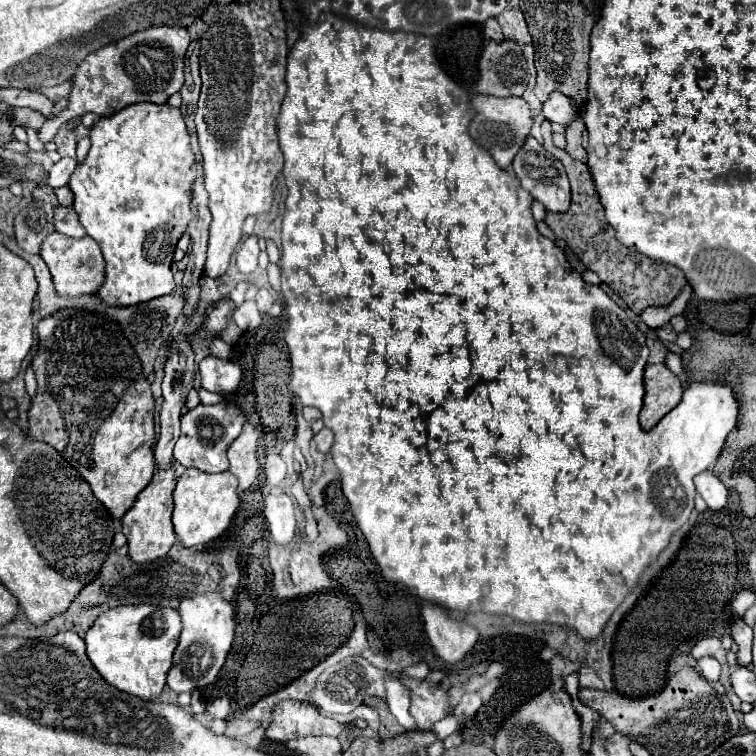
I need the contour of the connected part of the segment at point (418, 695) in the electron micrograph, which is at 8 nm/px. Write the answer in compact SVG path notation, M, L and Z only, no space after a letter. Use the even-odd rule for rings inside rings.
M398 675L396 679L410 691L409 712L416 719L420 731L430 731L436 721L452 711L448 691L442 685L430 683L428 679L412 679L408 675Z

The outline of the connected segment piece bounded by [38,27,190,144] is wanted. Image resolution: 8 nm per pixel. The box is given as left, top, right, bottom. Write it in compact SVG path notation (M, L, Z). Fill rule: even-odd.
M148 27L112 41L98 51L90 53L72 77L72 91L68 107L62 115L53 115L41 127L38 137L42 143L51 142L62 124L84 113L108 117L132 103L166 103L170 95L178 93L184 85L184 53L190 45L186 27ZM130 49L140 49L130 53Z

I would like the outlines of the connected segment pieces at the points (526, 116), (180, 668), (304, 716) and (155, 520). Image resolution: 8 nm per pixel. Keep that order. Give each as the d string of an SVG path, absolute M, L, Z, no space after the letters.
M476 93L472 95L472 103L474 103L478 115L470 123L470 135L474 137L474 141L478 145L482 145L484 149L490 151L490 155L494 157L498 167L506 169L512 163L512 159L516 157L516 151L520 151L522 143L526 143L526 139L530 137L530 131L534 125L534 113L532 113L530 105L522 97L500 99L500 97L476 95Z
M204 593L184 599L178 607L184 629L180 635L180 643L174 651L174 665L168 671L168 687L176 693L202 689L216 681L226 655L234 641L236 629L236 611L232 603L222 599L218 593Z
M282 701L266 735L272 741L286 743L306 735L332 735L338 737L346 727L328 715L322 715L316 707L298 701Z
M168 467L168 471L154 471L152 483L148 483L144 493L140 497L136 497L136 505L132 505L120 519L122 533L128 539L130 559L134 559L136 563L148 563L148 561L164 557L168 553L168 549L172 547L172 543L176 541L174 527L170 521L174 485L176 485L176 469L174 467Z

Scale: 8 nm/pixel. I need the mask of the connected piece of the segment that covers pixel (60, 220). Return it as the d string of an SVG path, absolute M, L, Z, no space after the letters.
M56 207L54 209L54 229L68 237L84 237L86 231L78 221L74 207Z

